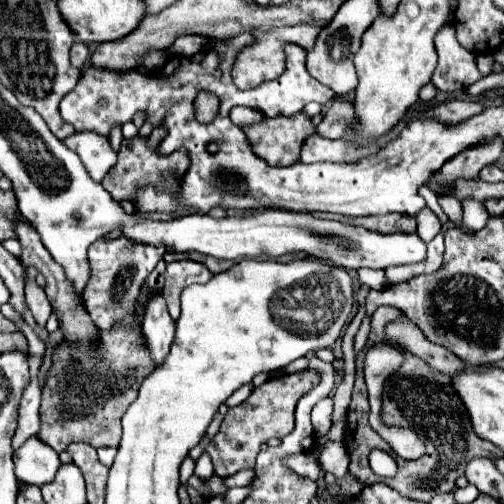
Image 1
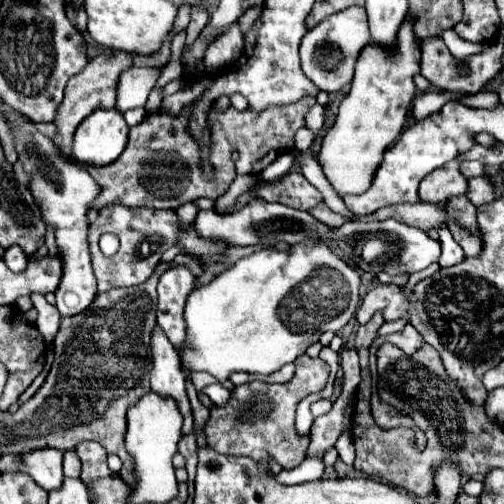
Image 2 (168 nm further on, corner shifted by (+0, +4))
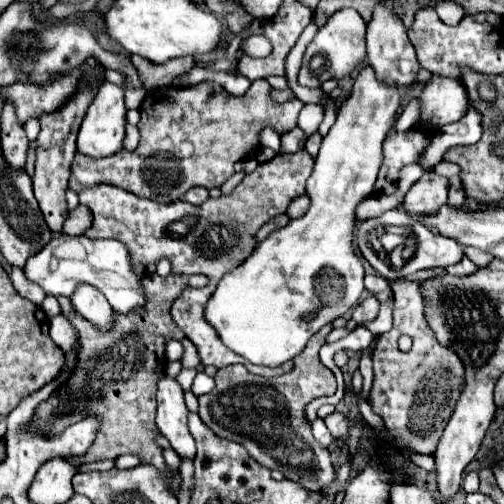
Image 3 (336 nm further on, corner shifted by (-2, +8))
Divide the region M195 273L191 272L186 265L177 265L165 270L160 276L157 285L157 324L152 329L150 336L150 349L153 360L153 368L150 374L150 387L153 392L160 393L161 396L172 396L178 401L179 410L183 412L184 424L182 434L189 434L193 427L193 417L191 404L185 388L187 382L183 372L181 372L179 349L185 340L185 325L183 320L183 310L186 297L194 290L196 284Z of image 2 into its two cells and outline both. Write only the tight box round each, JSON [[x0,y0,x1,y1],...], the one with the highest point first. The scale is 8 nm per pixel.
[[157,265,196,350],[150,323,193,434]]

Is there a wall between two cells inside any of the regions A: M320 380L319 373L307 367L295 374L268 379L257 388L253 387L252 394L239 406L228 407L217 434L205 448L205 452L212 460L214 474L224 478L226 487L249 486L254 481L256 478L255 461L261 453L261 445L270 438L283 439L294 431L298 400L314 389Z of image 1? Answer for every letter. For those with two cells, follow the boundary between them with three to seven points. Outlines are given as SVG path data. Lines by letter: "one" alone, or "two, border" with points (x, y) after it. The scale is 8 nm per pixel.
A: two, border (254, 468), (242, 468), (224, 478)

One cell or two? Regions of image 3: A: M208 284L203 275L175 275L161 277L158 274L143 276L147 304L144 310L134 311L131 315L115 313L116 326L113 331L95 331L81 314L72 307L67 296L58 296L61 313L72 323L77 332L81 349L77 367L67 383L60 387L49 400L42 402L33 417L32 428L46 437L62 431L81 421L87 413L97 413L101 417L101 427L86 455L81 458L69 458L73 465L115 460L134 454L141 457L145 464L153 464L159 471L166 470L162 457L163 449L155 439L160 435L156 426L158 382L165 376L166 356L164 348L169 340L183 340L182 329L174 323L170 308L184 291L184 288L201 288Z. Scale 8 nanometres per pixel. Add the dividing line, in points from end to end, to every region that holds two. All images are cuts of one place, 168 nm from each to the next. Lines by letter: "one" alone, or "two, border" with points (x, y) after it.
A: one

